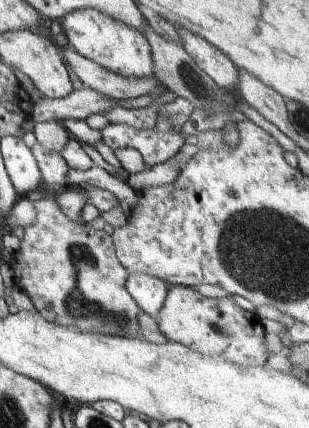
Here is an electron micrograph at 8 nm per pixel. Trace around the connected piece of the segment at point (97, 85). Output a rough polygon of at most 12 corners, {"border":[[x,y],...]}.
{"border":[[63,49],[82,84],[108,98],[138,98],[162,88],[154,78],[124,78]]}

